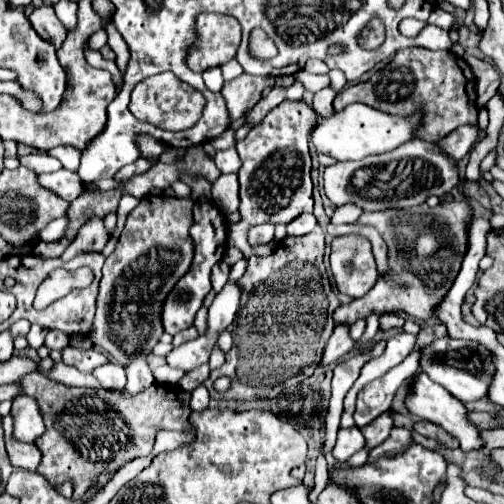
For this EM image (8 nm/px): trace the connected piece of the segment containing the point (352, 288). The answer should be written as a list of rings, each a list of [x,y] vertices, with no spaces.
[[[358,234],[336,236],[332,240],[330,266],[340,292],[360,298],[378,280],[370,240]]]

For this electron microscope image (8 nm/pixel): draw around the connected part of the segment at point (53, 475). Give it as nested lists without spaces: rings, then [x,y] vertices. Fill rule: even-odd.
[[[28,374],[28,378],[22,380],[22,388],[24,388],[24,394],[28,396],[34,396],[38,402],[40,402],[40,412],[44,416],[44,422],[46,422],[46,434],[40,436],[40,440],[36,440],[36,446],[42,450],[42,462],[38,466],[40,474],[46,476],[46,480],[52,484],[52,486],[60,486],[64,484],[66,480],[74,480],[74,500],[82,498],[90,488],[92,484],[96,482],[96,478],[100,474],[110,474],[110,472],[116,472],[118,468],[122,468],[124,464],[128,464],[130,460],[134,458],[142,458],[142,456],[148,456],[154,448],[154,436],[156,432],[160,430],[188,430],[190,428],[190,422],[188,422],[188,416],[190,416],[190,392],[186,392],[184,388],[180,388],[178,384],[158,384],[154,382],[150,388],[138,392],[138,394],[126,394],[124,390],[104,390],[104,388],[76,388],[76,386],[66,386],[66,384],[60,384],[60,382],[52,382],[50,378],[42,376],[42,374]]]

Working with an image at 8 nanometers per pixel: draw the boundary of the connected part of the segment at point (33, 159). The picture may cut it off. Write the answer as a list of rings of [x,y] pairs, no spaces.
[[[32,152],[28,156],[22,156],[20,158],[20,164],[26,166],[28,170],[36,172],[36,174],[42,174],[42,172],[56,172],[62,168],[60,160],[56,160],[54,156],[46,154],[46,152]]]

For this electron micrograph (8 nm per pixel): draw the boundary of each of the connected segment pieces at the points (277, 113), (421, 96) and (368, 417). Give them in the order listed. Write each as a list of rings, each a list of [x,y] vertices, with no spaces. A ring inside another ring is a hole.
[[[284,100],[272,108],[266,118],[254,126],[244,140],[236,144],[242,168],[240,178],[240,214],[242,220],[228,226],[228,244],[240,248],[246,258],[252,255],[266,256],[278,245],[272,241],[266,245],[252,247],[246,240],[248,226],[254,224],[288,224],[302,212],[312,212],[312,158],[308,150],[308,140],[318,124],[318,114],[304,102]]]
[[[406,48],[400,50],[394,60],[376,72],[370,80],[344,88],[334,98],[334,108],[342,110],[352,102],[362,102],[376,106],[378,110],[388,110],[392,114],[410,114],[418,106],[424,108],[424,126],[418,132],[420,140],[438,142],[452,130],[464,124],[476,124],[476,92],[474,76],[470,66],[450,50],[426,50],[426,48]]]
[[[422,350],[412,352],[402,364],[394,366],[388,374],[384,374],[382,378],[370,382],[368,386],[364,386],[364,390],[360,390],[358,402],[356,402],[356,412],[354,412],[354,420],[360,428],[370,424],[376,416],[380,416],[384,410],[390,408],[392,398],[394,398],[396,390],[400,388],[400,384],[406,378],[414,376],[414,372],[418,370],[420,352]]]

